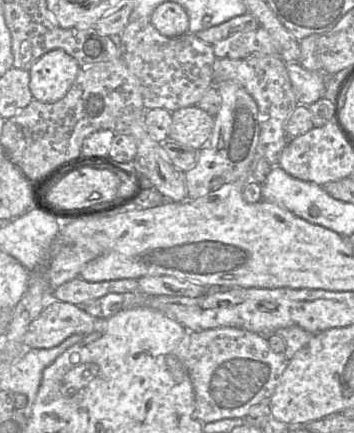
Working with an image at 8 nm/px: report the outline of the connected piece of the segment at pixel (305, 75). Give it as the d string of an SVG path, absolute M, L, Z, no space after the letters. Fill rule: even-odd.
M299 62L288 63L287 72L299 105L311 105L324 97L324 73L306 70Z

